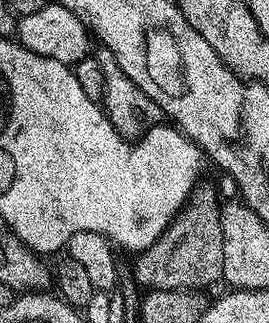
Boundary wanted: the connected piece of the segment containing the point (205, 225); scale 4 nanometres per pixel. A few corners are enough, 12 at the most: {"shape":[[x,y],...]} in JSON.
{"shape":[[200,186],[138,256],[138,286],[223,278],[220,200]]}

